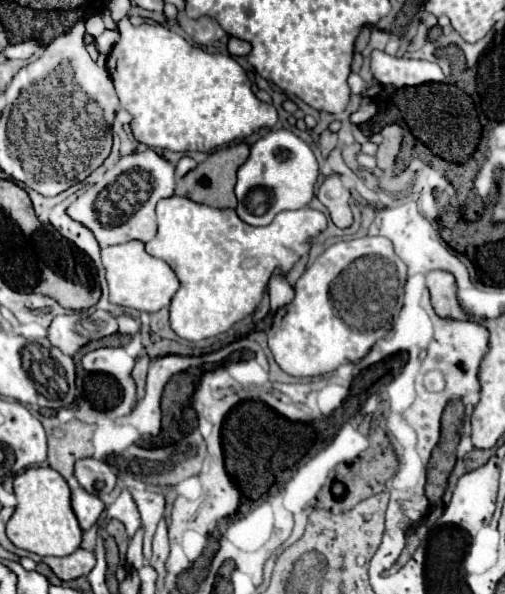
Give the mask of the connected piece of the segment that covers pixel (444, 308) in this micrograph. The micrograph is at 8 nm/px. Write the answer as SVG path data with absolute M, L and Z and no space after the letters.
M431 271L427 273L427 289L431 295L431 305L435 313L443 319L455 319L455 321L467 321L469 315L461 311L457 303L457 287L451 273L443 271Z

